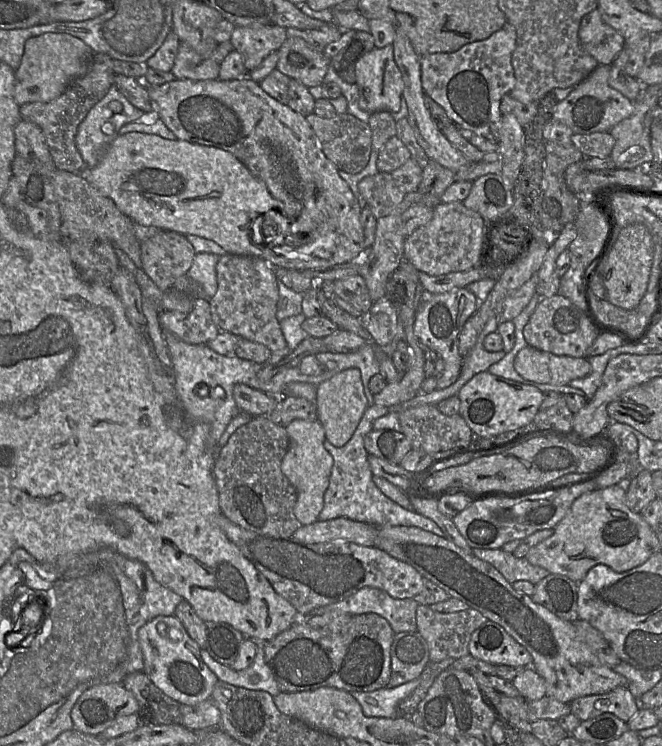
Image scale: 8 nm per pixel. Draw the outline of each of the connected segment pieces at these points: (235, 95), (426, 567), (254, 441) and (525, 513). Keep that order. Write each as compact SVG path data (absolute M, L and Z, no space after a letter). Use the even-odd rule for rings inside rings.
M248 76L228 81L175 79L160 86L148 86L148 93L153 111L158 113L177 139L232 153L255 177L264 181L271 195L283 204L283 214L290 220L284 239L280 239L276 231L264 243L261 239L264 239L266 228L258 231L254 223L250 230L252 243L261 249L262 259L270 266L298 271L315 270L358 261L364 256L366 248L358 200L340 177L339 169L324 154L316 133L303 115L268 95L259 83ZM320 236L323 240L317 246ZM297 241L299 246L293 247Z
M387 526L378 528L374 547L411 565L424 578L446 591L450 597L463 601L469 608L479 611L488 620L503 627L531 654L532 668L545 680L546 696L563 703L570 703L579 697L607 693L617 687L628 687L628 680L623 675L598 659L581 638L573 622L559 618L544 606L535 603L530 596L518 593L495 567L471 553L466 553L446 538L414 526Z
M260 415L240 426L227 443L218 450L213 468L219 506L232 523L239 527L273 538L288 539L302 524L294 515L297 492L281 471L281 461L289 447L286 428L272 422L267 416Z
M592 480L517 499L490 498L469 504L452 521L472 549L498 549L507 542L516 539L522 540L536 531L554 529L576 498L595 489L597 489L597 485L595 480Z

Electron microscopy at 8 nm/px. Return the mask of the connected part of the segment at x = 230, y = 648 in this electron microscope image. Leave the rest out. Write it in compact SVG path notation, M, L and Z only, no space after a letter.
M205 622L205 649L217 662L230 666L245 636L227 623Z

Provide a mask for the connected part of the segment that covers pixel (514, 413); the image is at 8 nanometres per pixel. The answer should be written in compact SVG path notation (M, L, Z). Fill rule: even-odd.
M489 371L474 375L457 395L460 399L460 415L479 438L490 438L532 426L543 401L543 392L538 388L493 375Z

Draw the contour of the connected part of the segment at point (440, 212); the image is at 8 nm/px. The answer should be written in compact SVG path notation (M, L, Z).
M439 202L432 219L405 238L404 258L418 271L431 276L466 271L481 265L483 255L490 255L493 230L480 214L466 208L462 202Z

